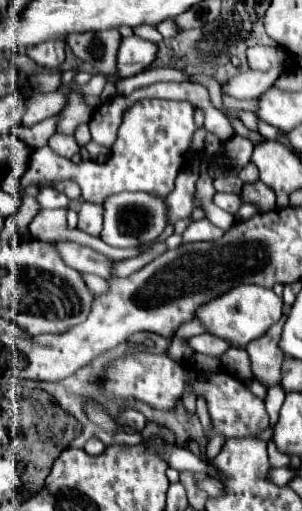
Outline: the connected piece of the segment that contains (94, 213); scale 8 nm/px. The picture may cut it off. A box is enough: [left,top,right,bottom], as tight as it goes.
[79,202,103,236]

